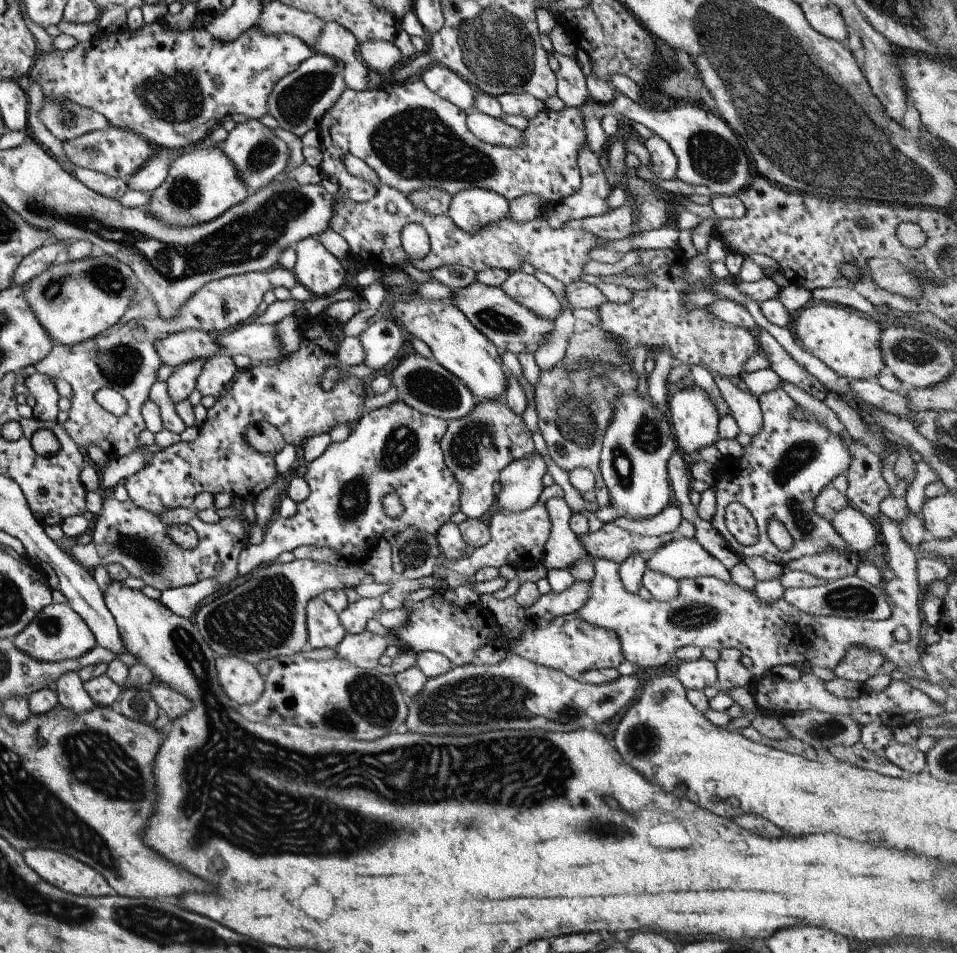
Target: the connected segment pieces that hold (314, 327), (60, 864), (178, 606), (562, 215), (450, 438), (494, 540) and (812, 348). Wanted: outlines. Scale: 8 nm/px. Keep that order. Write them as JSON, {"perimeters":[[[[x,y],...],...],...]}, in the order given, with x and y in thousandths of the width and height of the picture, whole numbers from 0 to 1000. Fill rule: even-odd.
{"perimeters":[[[[338,329],[325,332],[321,334],[321,338],[317,338],[316,343],[312,342],[315,359],[308,371],[302,371],[289,380],[265,382],[257,387],[248,388],[234,412],[215,430],[216,439],[209,448],[206,448],[207,456],[204,462],[200,464],[188,462],[171,471],[166,471],[164,475],[159,476],[150,490],[141,497],[131,501],[126,507],[137,527],[158,539],[166,540],[183,532],[200,533],[202,524],[212,516],[219,519],[235,517],[253,524],[265,523],[286,506],[290,496],[287,494],[285,480],[273,478],[273,475],[260,470],[252,460],[252,453],[258,445],[269,441],[281,441],[281,445],[285,445],[293,455],[300,455],[300,460],[315,460],[315,464],[326,458],[343,454],[352,445],[372,445],[380,433],[377,426],[380,416],[378,399],[361,392],[361,397],[356,395],[354,401],[350,401],[350,405],[342,411],[334,405],[335,392],[340,386],[344,384],[353,384],[354,388],[361,386],[352,380],[349,370],[356,355],[357,344],[352,340],[344,340],[336,334]]],[[[44,890],[26,891],[22,895],[32,913],[68,936],[88,941],[121,938],[102,915],[71,896]]],[[[226,607],[210,608],[199,614],[172,618],[168,620],[166,630],[179,642],[197,648],[209,636],[210,629],[223,623],[229,616],[230,611],[227,611]]],[[[613,153],[603,157],[605,199],[582,214],[571,214],[567,231],[574,239],[584,239],[594,231],[615,229],[635,224],[634,206],[639,197],[634,193],[630,177],[624,168],[625,162]]],[[[526,419],[503,420],[488,437],[467,442],[466,446],[460,462],[463,483],[480,507],[481,536],[487,544],[498,546],[507,537],[515,535],[518,520],[513,510],[520,504],[521,494],[535,483],[552,480],[559,473],[554,451],[545,435],[536,434]]],[[[578,507],[576,510],[566,511],[559,529],[544,537],[514,536],[510,549],[511,567],[508,571],[493,575],[491,581],[481,587],[466,587],[458,575],[455,594],[459,593],[467,599],[475,598],[478,602],[492,609],[494,602],[504,594],[520,596],[525,592],[531,592],[535,595],[549,597],[550,595],[563,593],[568,571],[572,569],[575,559],[575,546],[568,529],[571,525],[582,522],[588,522],[588,515],[586,511]]],[[[852,318],[835,324],[828,333],[825,345],[836,364],[855,376],[873,392],[886,399],[915,396],[924,385],[918,365],[922,341],[898,332],[893,325],[877,320]]]]}

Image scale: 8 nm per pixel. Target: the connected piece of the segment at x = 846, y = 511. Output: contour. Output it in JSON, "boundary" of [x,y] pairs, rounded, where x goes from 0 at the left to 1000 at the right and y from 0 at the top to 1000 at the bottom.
{"boundary":[[[887,529],[871,537],[866,548],[884,573],[893,579],[908,578],[914,571],[915,552]]]}

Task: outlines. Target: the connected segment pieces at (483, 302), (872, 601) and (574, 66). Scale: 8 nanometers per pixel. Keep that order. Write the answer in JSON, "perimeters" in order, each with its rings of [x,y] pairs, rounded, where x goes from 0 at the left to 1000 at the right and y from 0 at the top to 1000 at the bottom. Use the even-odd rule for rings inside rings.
{"perimeters":[[[[498,295],[473,305],[470,318],[488,334],[488,338],[496,346],[509,355],[510,359],[538,373],[542,369],[557,371],[562,367],[571,352],[579,345],[579,336],[561,334],[555,325],[551,325],[549,321],[542,321],[538,315],[526,308],[524,302],[506,300]]],[[[887,603],[851,616],[821,617],[817,623],[822,634],[837,642],[898,651],[923,651],[930,647],[930,634],[921,615],[910,614],[894,603]]],[[[577,55],[578,61],[582,63],[584,71],[580,76],[581,101],[588,107],[590,112],[601,113],[611,109],[614,103],[612,94],[611,80],[606,73],[602,63],[597,63],[592,59],[586,59],[582,55]]]]}

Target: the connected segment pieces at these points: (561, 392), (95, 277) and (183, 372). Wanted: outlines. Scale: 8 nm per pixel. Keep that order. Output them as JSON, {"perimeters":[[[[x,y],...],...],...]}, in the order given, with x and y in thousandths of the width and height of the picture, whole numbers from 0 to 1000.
{"perimeters":[[[[584,380],[575,389],[564,389],[557,407],[562,452],[572,468],[572,476],[592,496],[607,490],[620,497],[622,510],[615,522],[626,534],[634,532],[636,528],[635,514],[631,511],[625,492],[629,460],[639,435],[642,418],[648,410],[645,406],[622,399],[622,395],[636,385],[623,381],[615,387],[595,391]]],[[[110,267],[101,271],[90,270],[78,274],[56,275],[51,281],[36,290],[26,300],[25,312],[28,319],[43,340],[43,344],[51,350],[53,359],[60,363],[78,363],[80,359],[106,353],[106,348],[110,348],[122,339],[129,327],[136,322],[135,317],[147,299],[133,277]]],[[[204,376],[200,380],[185,384],[179,390],[179,395],[175,397],[172,403],[175,403],[175,416],[181,424],[196,419],[197,413],[204,408],[206,395],[208,395],[210,384],[214,380],[215,378],[212,378],[212,376]]]]}

